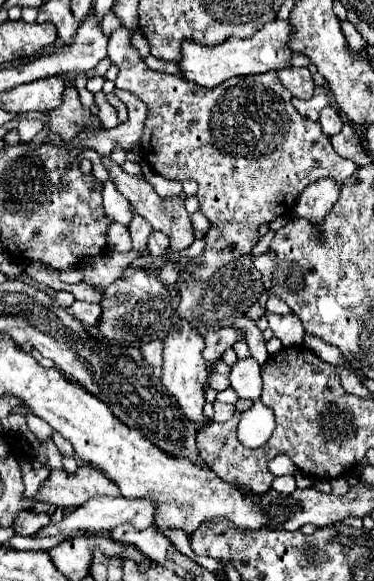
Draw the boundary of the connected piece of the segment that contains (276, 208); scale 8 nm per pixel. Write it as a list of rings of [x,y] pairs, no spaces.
[[[120,26],[110,36],[108,58],[120,68],[120,74],[116,78],[116,88],[136,94],[148,108],[140,150],[144,152],[144,158],[150,164],[150,168],[156,174],[164,176],[166,180],[178,180],[178,182],[196,180],[200,184],[200,212],[208,216],[208,220],[212,222],[210,230],[205,234],[206,244],[200,256],[204,266],[180,268],[176,266],[176,262],[162,266],[160,280],[166,286],[176,288],[178,276],[184,270],[192,272],[196,278],[208,278],[212,276],[212,272],[220,270],[232,260],[250,254],[256,242],[260,240],[258,228],[262,224],[270,224],[278,216],[284,216],[284,212],[290,212],[300,192],[308,184],[316,182],[318,178],[334,178],[338,182],[344,182],[358,168],[352,160],[344,160],[334,152],[330,138],[324,136],[320,128],[320,122],[302,118],[294,110],[290,102],[292,94],[282,86],[276,72],[232,78],[220,84],[220,88],[206,92],[204,88],[188,80],[180,80],[180,76],[150,70],[140,58],[138,50],[132,46],[132,32],[134,30]]]

